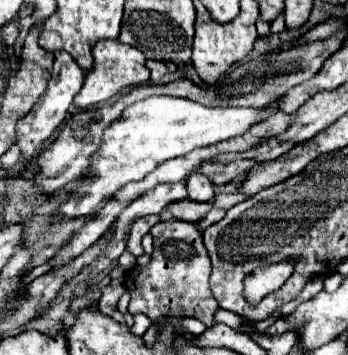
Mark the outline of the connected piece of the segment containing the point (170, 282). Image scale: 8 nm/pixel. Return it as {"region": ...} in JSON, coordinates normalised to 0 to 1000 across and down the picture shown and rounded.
{"region":[[[514,617],[457,623],[440,634],[434,662],[445,696],[434,741],[417,752],[394,746],[365,769],[365,820],[376,825],[371,882],[411,882],[434,904],[451,904],[463,887],[560,893],[595,921],[618,915],[618,876],[629,859],[595,797],[606,735],[566,634]]]}

